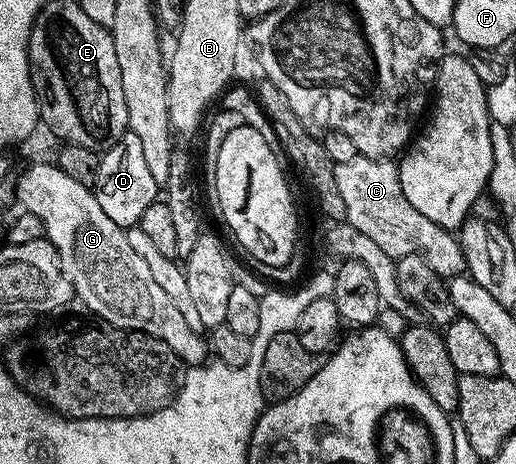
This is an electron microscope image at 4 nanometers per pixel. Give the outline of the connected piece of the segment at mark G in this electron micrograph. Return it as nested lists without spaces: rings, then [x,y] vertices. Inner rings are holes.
[[[40,163],[31,165],[28,170],[16,179],[16,202],[23,211],[29,211],[32,215],[40,218],[43,225],[43,235],[46,241],[54,246],[58,254],[58,266],[62,275],[68,279],[74,289],[74,297],[80,303],[83,302],[92,313],[95,319],[101,320],[107,326],[115,326],[121,330],[139,330],[148,336],[156,336],[156,340],[164,340],[172,352],[183,363],[202,364],[207,361],[208,342],[199,331],[188,328],[184,316],[180,316],[180,308],[172,304],[168,292],[152,280],[152,272],[148,272],[148,264],[128,244],[126,230],[108,218],[107,213],[100,208],[95,191],[84,184],[76,184],[72,176],[60,172],[57,164]]]

